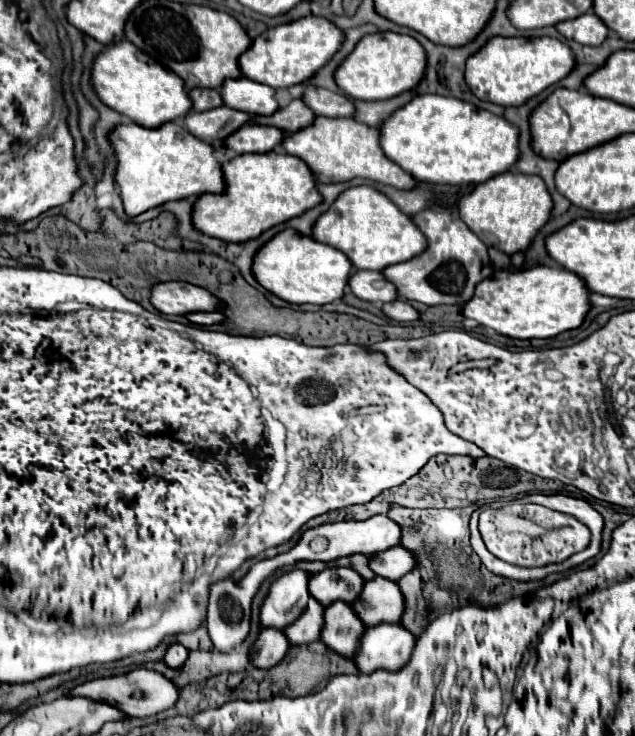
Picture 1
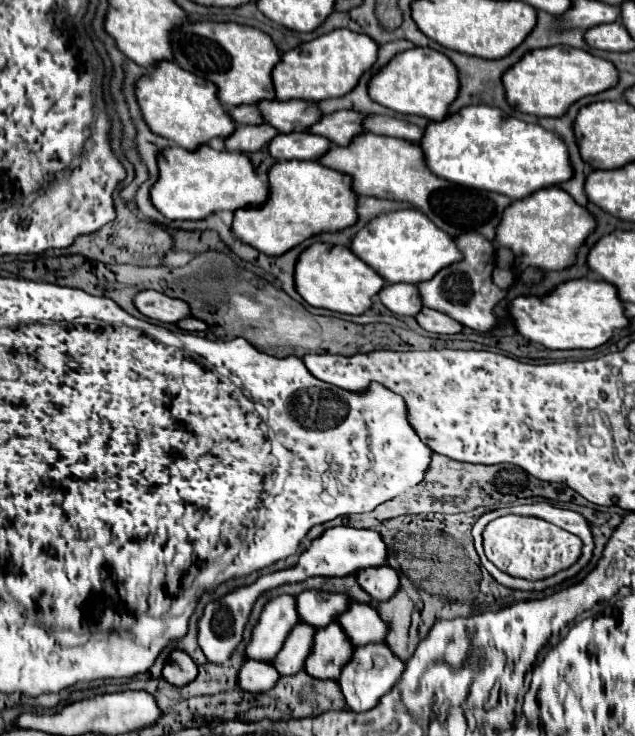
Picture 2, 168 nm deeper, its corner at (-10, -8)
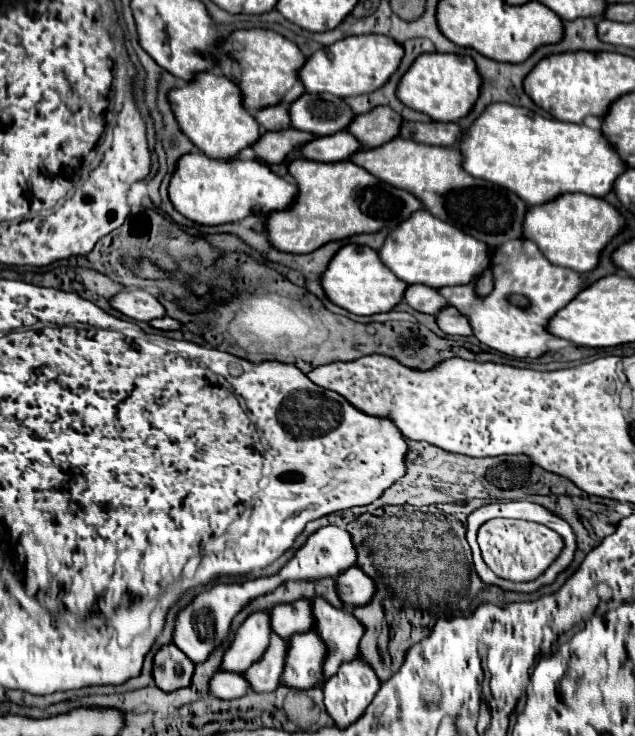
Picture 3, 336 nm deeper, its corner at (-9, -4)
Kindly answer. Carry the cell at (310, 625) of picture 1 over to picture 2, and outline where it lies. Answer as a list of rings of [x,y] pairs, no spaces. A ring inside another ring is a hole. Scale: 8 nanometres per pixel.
[[[300,622],[292,628],[282,650],[274,658],[274,666],[278,668],[278,672],[282,676],[286,676],[286,674],[290,676],[290,674],[304,668],[304,662],[310,654],[310,648],[314,646],[314,634],[316,634],[316,628],[312,624]]]

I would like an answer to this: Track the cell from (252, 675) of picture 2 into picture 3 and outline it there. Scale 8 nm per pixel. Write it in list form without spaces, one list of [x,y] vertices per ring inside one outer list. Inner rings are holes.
[[[217,672],[217,676],[213,676],[209,682],[209,692],[219,700],[233,700],[245,696],[249,692],[249,684],[245,684],[245,678],[241,674]]]

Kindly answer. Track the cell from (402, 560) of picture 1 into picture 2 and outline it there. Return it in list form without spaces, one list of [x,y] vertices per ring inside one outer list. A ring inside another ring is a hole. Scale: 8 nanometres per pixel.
[[[388,564],[378,568],[364,568],[358,572],[358,582],[366,592],[370,592],[372,600],[390,600],[400,590],[400,572]]]

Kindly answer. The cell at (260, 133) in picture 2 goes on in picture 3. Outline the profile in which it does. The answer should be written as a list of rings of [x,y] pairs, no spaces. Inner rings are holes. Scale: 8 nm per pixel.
[[[289,128],[285,132],[265,132],[261,142],[257,142],[253,146],[253,150],[267,164],[281,164],[293,150],[301,148],[303,144],[307,144],[311,140],[315,140],[313,134],[301,132],[295,128]]]

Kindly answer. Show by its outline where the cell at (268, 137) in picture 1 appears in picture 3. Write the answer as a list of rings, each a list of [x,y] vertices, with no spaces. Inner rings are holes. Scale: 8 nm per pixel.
[[[337,132],[337,136],[317,138],[299,150],[311,160],[343,162],[343,160],[349,160],[361,148],[363,148],[361,142],[357,142],[351,132]]]

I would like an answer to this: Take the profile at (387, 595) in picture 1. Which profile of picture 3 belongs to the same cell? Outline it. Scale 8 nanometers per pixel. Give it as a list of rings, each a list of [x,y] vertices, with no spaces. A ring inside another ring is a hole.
[[[319,596],[311,600],[311,610],[313,630],[327,646],[323,662],[323,682],[327,682],[343,662],[351,662],[359,654],[363,626],[349,610],[333,608]]]

